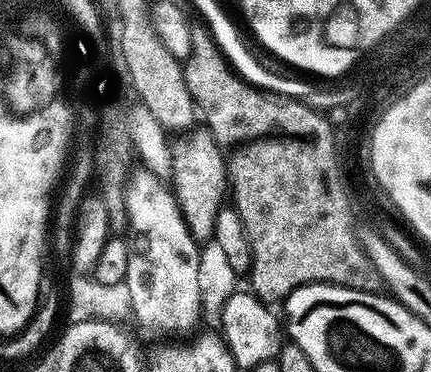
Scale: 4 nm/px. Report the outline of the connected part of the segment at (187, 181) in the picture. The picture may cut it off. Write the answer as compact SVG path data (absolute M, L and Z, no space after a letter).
M203 135L189 140L173 155L173 194L183 212L183 218L187 221L187 226L191 228L191 234L199 241L212 238L215 214L224 202L223 194L228 194L229 191L225 156L214 139Z

